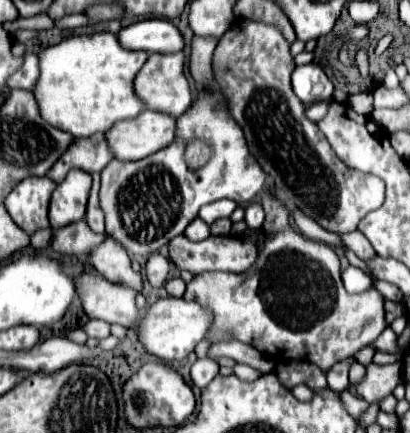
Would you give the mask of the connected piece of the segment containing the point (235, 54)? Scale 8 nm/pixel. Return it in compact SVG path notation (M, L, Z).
M238 20L226 34L220 38L214 60L212 60L216 78L224 94L230 102L230 112L234 120L242 126L250 154L258 160L258 164L268 172L268 180L274 184L280 198L298 206L304 216L316 220L324 230L336 234L354 232L358 222L372 210L380 208L384 202L384 182L372 174L354 170L346 166L330 148L324 134L318 126L306 118L306 108L300 98L294 94L290 84L290 74L296 64L290 54L290 44L274 26L254 22L254 20Z

